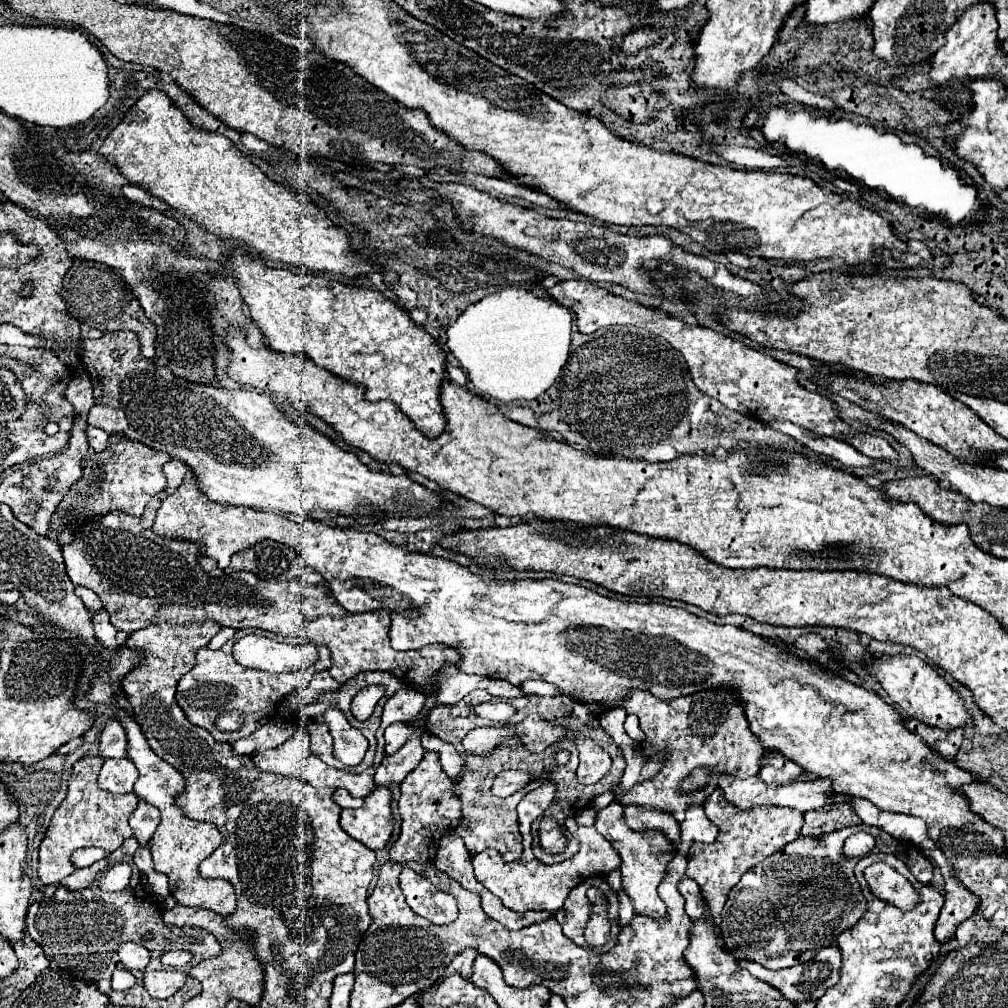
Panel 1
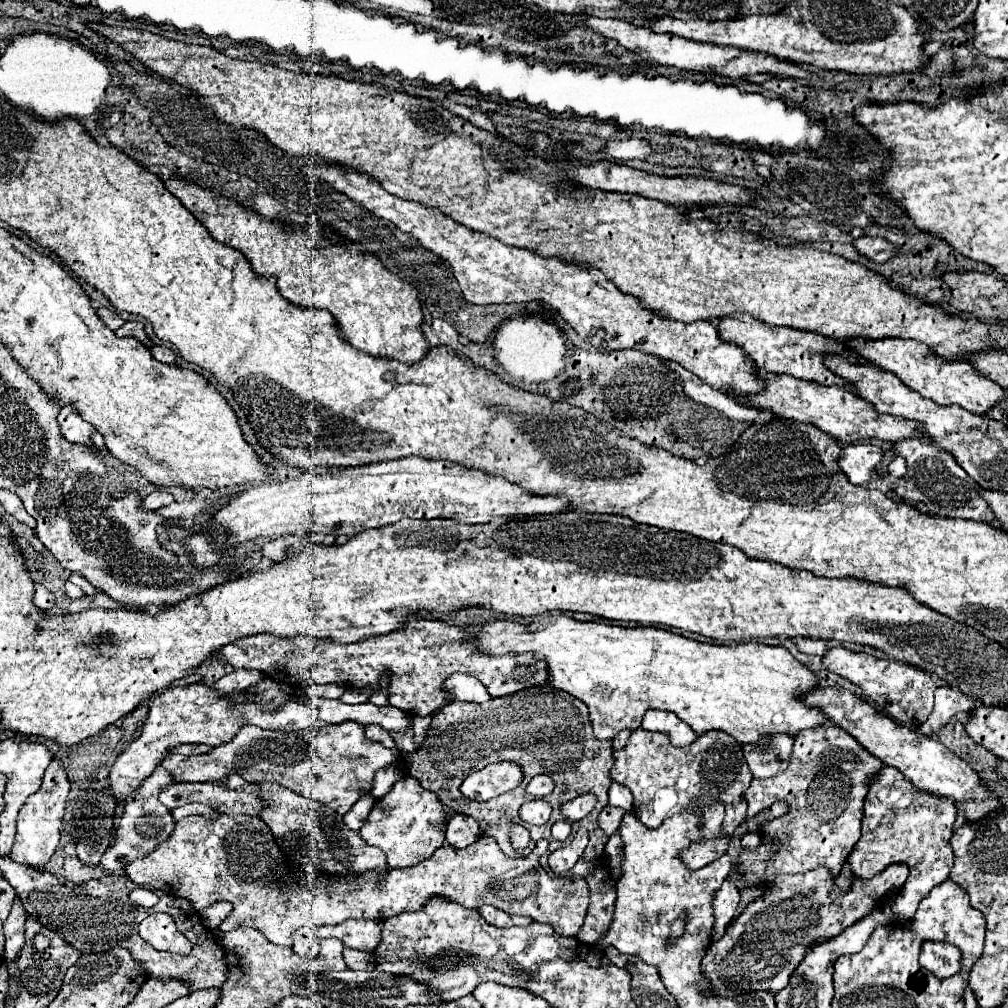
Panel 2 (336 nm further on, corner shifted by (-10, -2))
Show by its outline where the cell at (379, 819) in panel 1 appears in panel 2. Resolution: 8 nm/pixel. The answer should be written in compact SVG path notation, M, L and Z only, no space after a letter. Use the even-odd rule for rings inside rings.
M405 776L403 780L395 782L383 798L377 800L361 826L359 836L367 844L383 850L389 868L407 868L421 860L427 860L437 848L443 846L445 826L447 822L443 818L439 798L433 792L421 788L417 778Z

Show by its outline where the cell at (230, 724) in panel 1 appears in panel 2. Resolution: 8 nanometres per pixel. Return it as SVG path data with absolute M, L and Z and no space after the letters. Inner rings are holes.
M315 720L301 732L275 732L243 724L229 744L221 744L199 756L179 758L177 754L169 754L161 760L161 766L179 782L217 782L231 772L241 774L249 784L273 780L345 814L361 796L371 794L375 772L396 763L398 758L397 750L367 740L365 727L357 722L327 724Z

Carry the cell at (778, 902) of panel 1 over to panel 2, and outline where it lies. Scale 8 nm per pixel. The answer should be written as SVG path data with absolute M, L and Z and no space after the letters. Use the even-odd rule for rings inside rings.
M889 864L871 880L853 876L849 892L845 892L841 900L833 900L831 894L837 876L833 876L829 868L819 866L805 874L777 874L763 884L763 896L755 896L755 900L727 924L725 934L709 946L703 956L703 974L721 996L737 996L753 990L779 992L813 944L835 938L847 926L867 916L887 892L903 888L907 876L907 864Z

